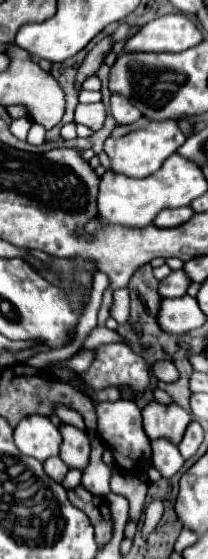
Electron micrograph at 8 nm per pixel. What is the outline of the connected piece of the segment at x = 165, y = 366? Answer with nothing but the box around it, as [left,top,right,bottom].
[152,360,178,382]

